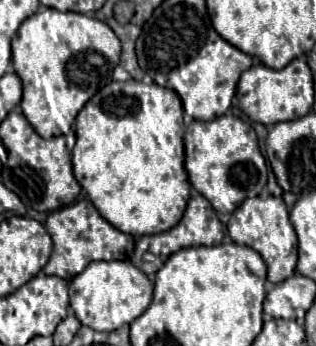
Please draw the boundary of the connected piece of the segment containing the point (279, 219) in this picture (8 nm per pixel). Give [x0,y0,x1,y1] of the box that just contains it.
[227,197,297,283]

